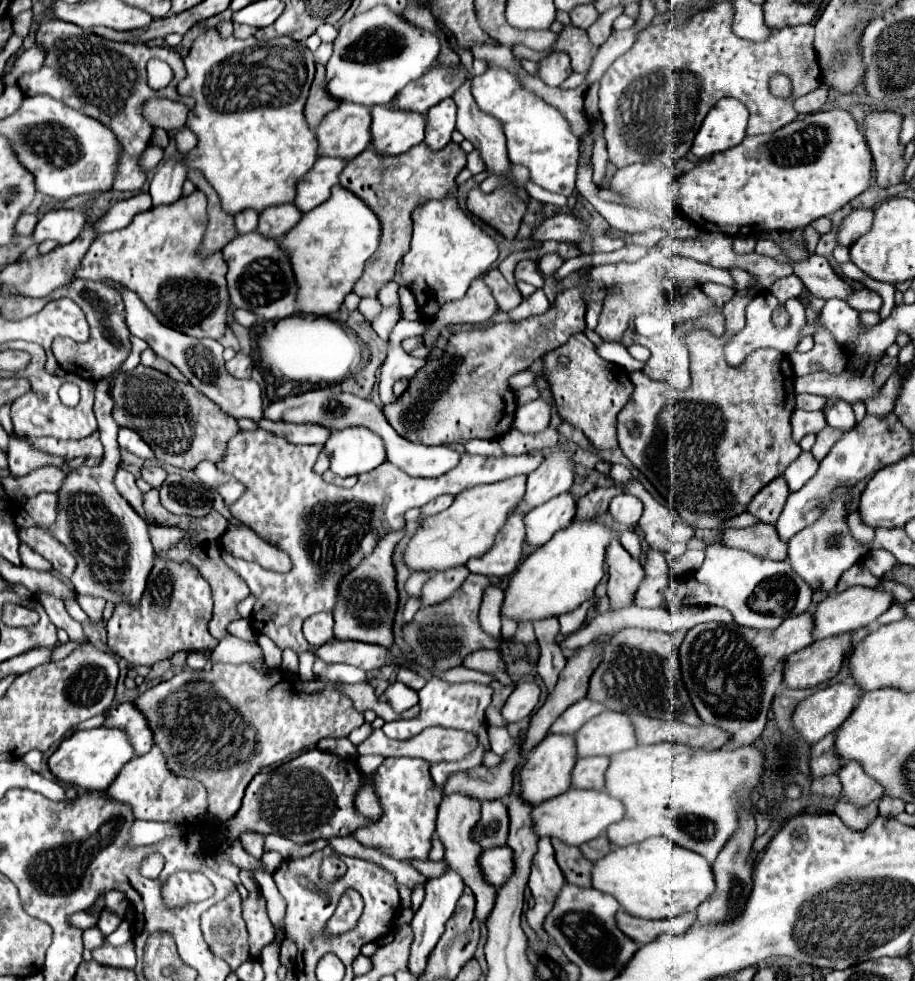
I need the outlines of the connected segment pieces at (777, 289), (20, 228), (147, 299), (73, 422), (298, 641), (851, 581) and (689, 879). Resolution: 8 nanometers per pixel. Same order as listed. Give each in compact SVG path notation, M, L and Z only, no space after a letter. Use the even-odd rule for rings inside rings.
M791 274L791 276L785 276L785 278L779 278L773 286L771 286L771 294L775 298L779 298L779 302L787 302L789 298L799 298L805 294L805 286L803 282Z
M23 214L23 216L17 220L17 224L15 224L17 236L29 236L29 234L33 232L35 224L37 224L37 216L35 216L35 214Z
M195 190L169 206L157 206L137 214L127 228L101 234L91 244L77 278L111 278L137 292L161 324L193 338L219 340L227 330L229 314L229 292L225 284L227 264L221 252L205 260L197 256L205 228L205 194Z
M39 364L39 366L41 366L39 374L35 374L35 372L29 374L31 376L29 380L33 382L33 388L41 388L41 390L33 390L29 394L23 394L23 398L17 398L11 404L11 420L13 420L13 426L15 426L15 434L25 436L25 438L55 436L55 438L61 438L61 440L79 440L79 438L91 436L97 430L97 420L95 420L95 414L93 414L93 400L95 400L93 382L81 380L79 376L73 376L73 374L51 376L51 374L43 372L43 364ZM65 382L75 382L81 388L81 402L75 408L65 406L57 396L61 384L65 384ZM39 392L45 398L41 398Z
M261 428L257 430L247 430L239 432L227 442L225 456L217 462L217 468L223 472L229 472L233 478L237 478L241 484L245 484L245 494L229 506L231 516L235 520L241 520L245 526L273 544L275 548L283 550L289 554L293 568L289 572L273 572L267 568L261 568L255 562L237 560L225 550L221 550L223 561L235 574L239 574L245 584L249 586L251 594L257 598L251 614L251 624L255 632L265 634L271 638L281 650L291 648L295 654L301 652L313 652L315 656L315 646L311 646L303 636L301 636L301 624L307 616L317 614L317 612L331 612L337 602L339 594L339 584L341 580L357 568L357 564L369 556L381 536L393 530L401 530L405 526L405 512L411 508L421 508L427 502L435 500L441 494L461 494L467 488L473 488L477 484L489 484L497 480L505 480L517 474L529 474L533 472L541 462L543 454L533 452L533 454L523 454L523 456L505 456L505 458L483 458L483 456L471 456L463 454L459 464L449 470L443 476L437 478L411 478L399 468L393 468L393 464L383 462L375 470L361 474L357 484L353 488L341 488L335 484L327 484L321 476L313 472L313 464L321 452L321 446L299 446L299 444L289 444L285 438L273 436L271 432L265 432Z
M859 562L859 564L855 564L853 568L849 568L841 574L835 592L843 592L843 590L847 590L851 586L857 586L857 584L861 584L861 586L879 586L879 580L865 568L865 564Z
M647 838L637 844L613 848L609 856L593 862L591 884L599 892L611 894L621 910L647 920L673 918L691 912L705 902L715 888L711 864L701 854L665 838Z

